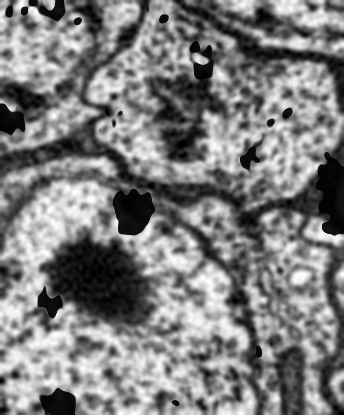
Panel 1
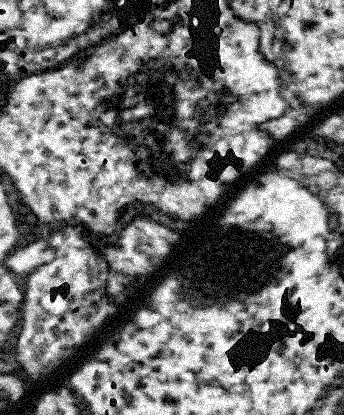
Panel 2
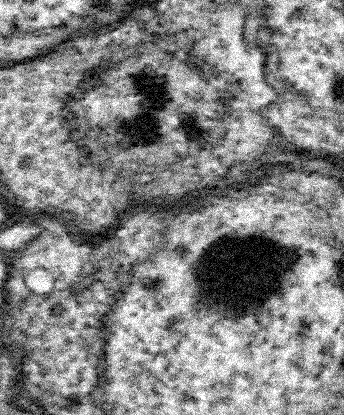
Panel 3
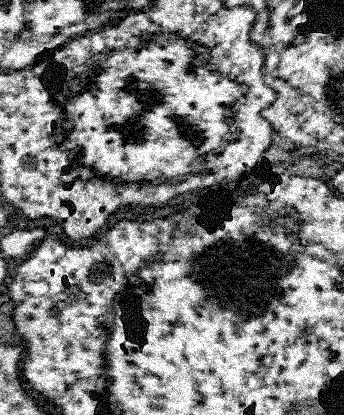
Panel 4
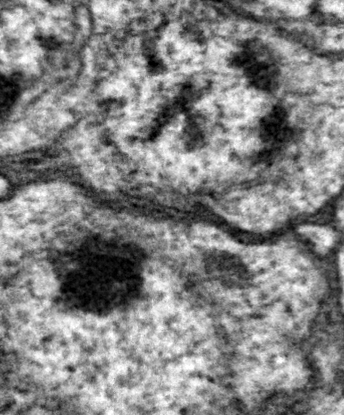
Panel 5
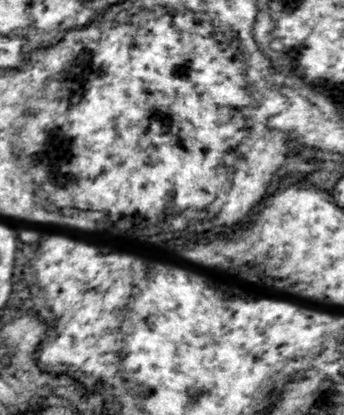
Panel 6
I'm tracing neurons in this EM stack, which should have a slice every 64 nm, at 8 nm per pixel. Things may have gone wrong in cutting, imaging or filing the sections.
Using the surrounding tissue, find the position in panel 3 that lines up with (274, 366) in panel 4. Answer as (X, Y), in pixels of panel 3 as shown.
(265, 366)

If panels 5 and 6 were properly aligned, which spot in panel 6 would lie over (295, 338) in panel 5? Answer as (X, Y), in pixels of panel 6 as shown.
(51, 320)

